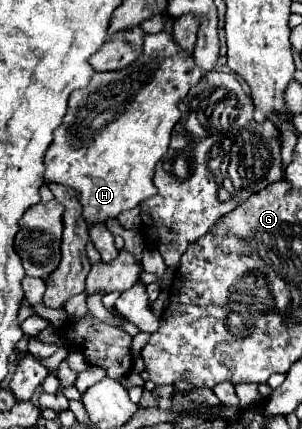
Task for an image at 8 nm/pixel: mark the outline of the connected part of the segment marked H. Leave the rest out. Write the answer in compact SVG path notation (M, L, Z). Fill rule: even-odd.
M162 30L158 34L146 34L142 56L138 56L134 64L116 72L102 72L102 74L96 72L86 88L72 92L68 102L68 112L62 124L54 130L54 142L50 144L44 156L44 168L46 168L44 184L64 184L76 190L78 200L82 204L82 216L88 226L96 222L104 224L108 218L116 218L118 214L138 206L142 200L154 196L156 192L152 184L154 168L158 160L168 152L172 128L180 118L178 104L188 94L188 90L194 84L198 84L200 78L202 70L194 64L192 56L186 56L186 52L182 52L182 48L174 44L170 32ZM78 118L94 118L88 136L82 136L80 132L74 130L74 122Z

